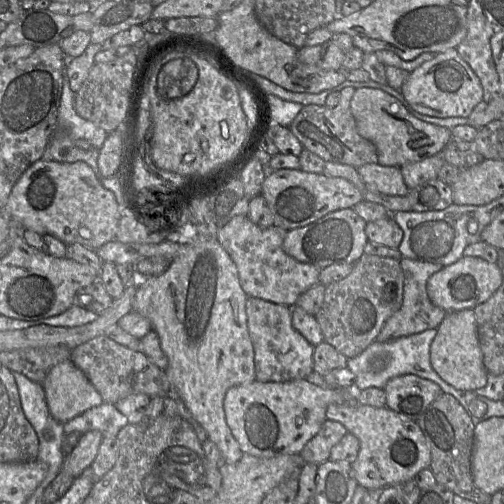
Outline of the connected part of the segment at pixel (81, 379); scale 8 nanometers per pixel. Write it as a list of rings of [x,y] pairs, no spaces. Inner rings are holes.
[[[70,360],[57,364],[42,385],[51,416],[63,424],[104,403],[86,375]]]

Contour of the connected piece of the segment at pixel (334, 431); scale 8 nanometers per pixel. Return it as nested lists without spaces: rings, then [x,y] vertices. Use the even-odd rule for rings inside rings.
[[[326,419],[319,431],[313,436],[300,452],[305,463],[317,466],[330,457],[330,451],[347,433],[346,428],[339,422]]]

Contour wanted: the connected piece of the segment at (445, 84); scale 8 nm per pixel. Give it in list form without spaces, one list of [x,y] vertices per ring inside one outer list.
[[[456,49],[438,53],[413,70],[400,92],[415,111],[436,118],[468,118],[475,106],[483,100],[483,89],[478,76]]]

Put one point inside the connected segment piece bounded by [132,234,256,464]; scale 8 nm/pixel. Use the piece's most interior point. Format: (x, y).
(197, 307)

